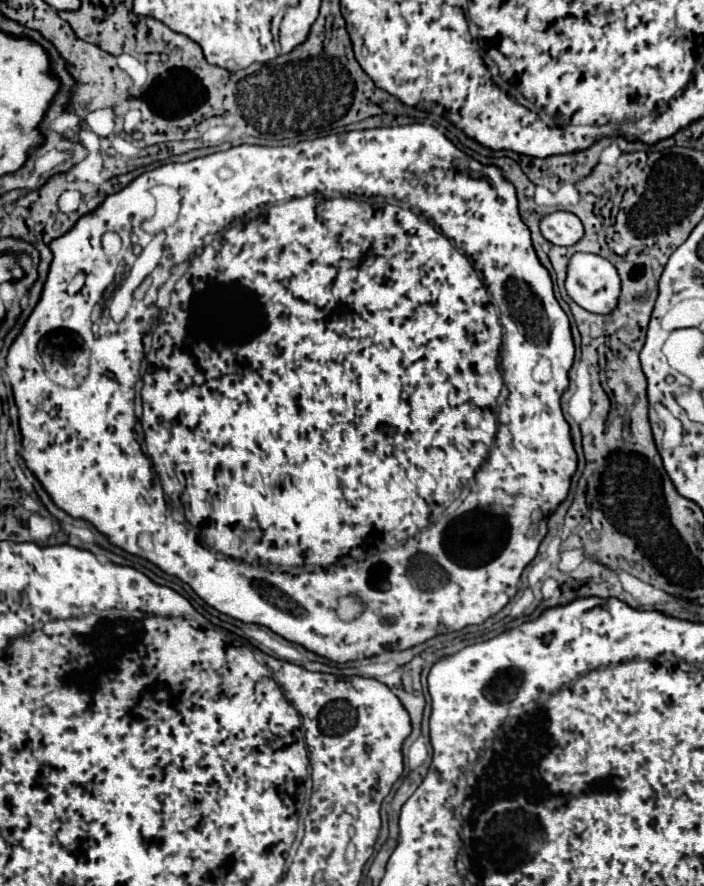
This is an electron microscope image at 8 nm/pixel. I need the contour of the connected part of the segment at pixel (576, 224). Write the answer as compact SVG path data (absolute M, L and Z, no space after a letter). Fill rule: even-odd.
M552 212L540 222L542 236L556 246L572 246L584 236L582 222L570 212Z

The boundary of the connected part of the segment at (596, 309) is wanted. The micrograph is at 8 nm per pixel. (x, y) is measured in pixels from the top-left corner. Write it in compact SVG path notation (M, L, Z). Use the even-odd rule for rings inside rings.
M574 254L568 264L566 290L570 298L584 310L594 312L594 314L608 314L616 310L616 302L620 298L620 276L618 276L616 266L612 266L610 260L598 254Z

